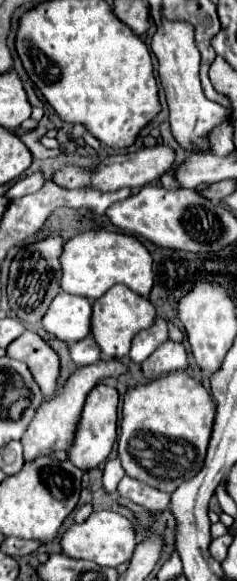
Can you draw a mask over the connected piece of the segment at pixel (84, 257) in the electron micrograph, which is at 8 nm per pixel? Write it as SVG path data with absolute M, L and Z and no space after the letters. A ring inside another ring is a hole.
M112 231L80 233L64 243L60 263L62 263L62 281L60 281L62 291L64 293L78 291L78 295L86 299L102 297L116 283L122 283L130 287L134 293L146 297L154 281L152 257L148 249L136 237L124 233L112 233Z

